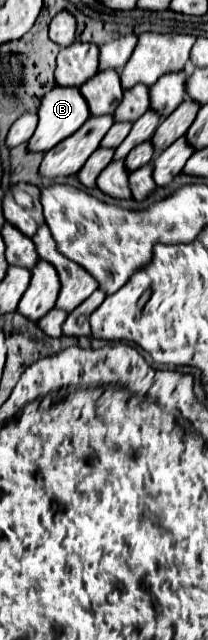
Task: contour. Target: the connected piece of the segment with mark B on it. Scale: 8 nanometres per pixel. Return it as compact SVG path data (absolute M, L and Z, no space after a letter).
M55 87L41 99L37 117L37 129L27 141L29 151L49 151L73 135L91 115L79 89Z

